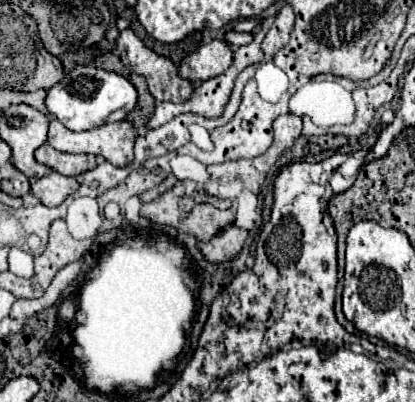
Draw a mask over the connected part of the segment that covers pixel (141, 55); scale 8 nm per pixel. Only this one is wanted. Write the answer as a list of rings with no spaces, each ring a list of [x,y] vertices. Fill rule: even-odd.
[[[126,28],[120,32],[116,46],[124,66],[146,78],[148,90],[158,102],[188,100],[194,86],[188,86],[188,82],[178,76],[176,66],[168,58],[158,56],[156,52],[146,48],[132,29]]]

